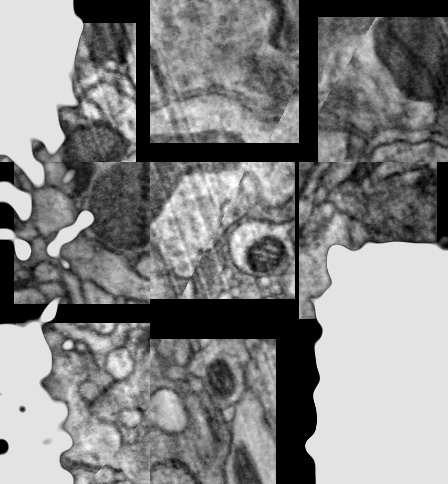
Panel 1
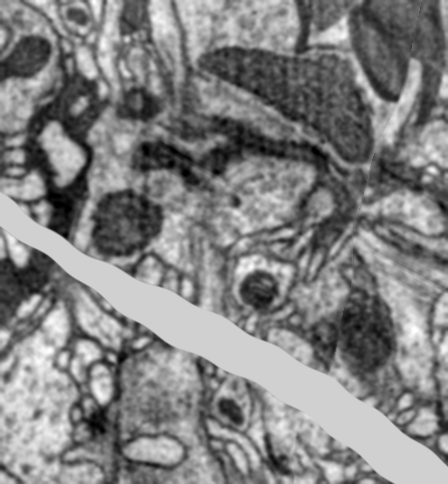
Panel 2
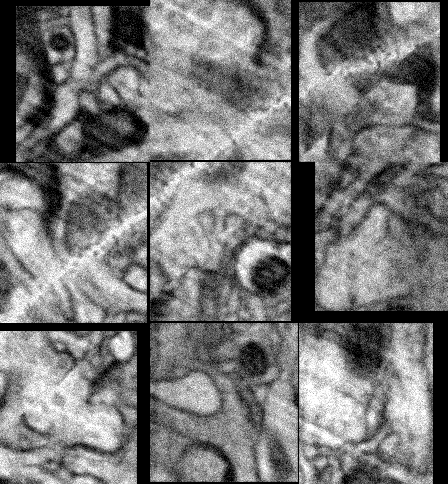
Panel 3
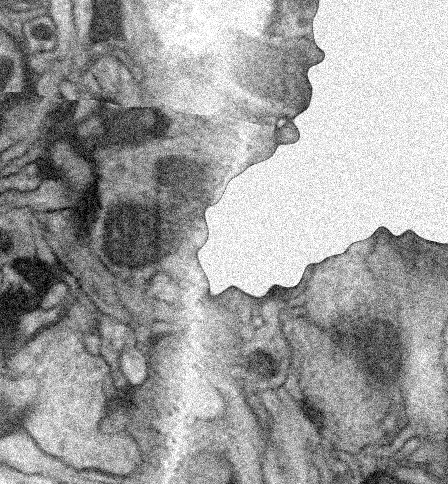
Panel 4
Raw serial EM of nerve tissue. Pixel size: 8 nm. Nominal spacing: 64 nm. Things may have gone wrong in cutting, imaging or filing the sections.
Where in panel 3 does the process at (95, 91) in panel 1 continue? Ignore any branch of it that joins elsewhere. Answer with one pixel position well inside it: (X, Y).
(140, 98)

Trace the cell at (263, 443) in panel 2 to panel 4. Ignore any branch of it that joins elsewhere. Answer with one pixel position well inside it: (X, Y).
(293, 387)

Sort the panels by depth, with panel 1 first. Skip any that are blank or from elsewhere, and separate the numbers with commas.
1, 3, 4, 2

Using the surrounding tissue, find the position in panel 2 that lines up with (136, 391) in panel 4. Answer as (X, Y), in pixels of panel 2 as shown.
(102, 413)

